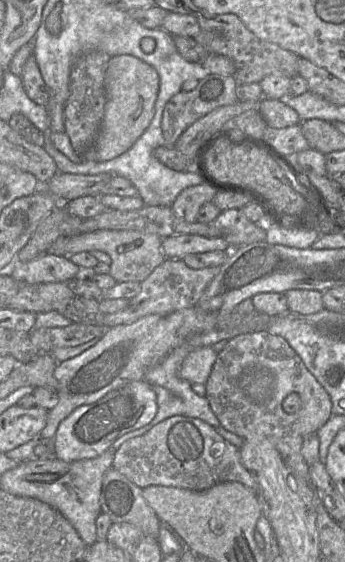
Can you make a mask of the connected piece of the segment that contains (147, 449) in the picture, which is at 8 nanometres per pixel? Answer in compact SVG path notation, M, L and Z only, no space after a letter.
M185 415L169 417L152 427L145 434L122 443L115 450L112 468L140 488L155 485L203 491L218 483L234 481L245 485L256 494L258 493L258 483L242 464L239 448L220 436L215 428L208 423Z

